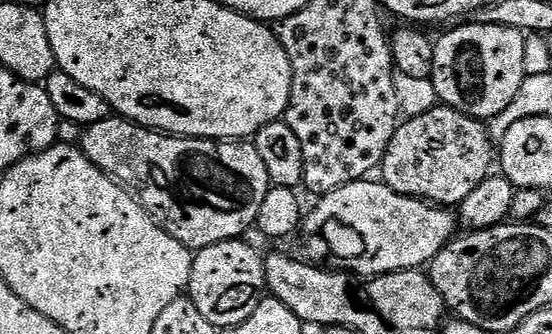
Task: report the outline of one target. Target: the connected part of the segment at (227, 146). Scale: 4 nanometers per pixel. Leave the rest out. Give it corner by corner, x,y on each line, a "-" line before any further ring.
116,114
103,122
88,125
82,132
85,133
79,147
86,158
134,193
149,217
183,247
200,250
224,240
236,240
256,225
259,206
263,206
263,198
267,198
271,187
267,166
263,166
263,158
259,158
256,143
170,136

